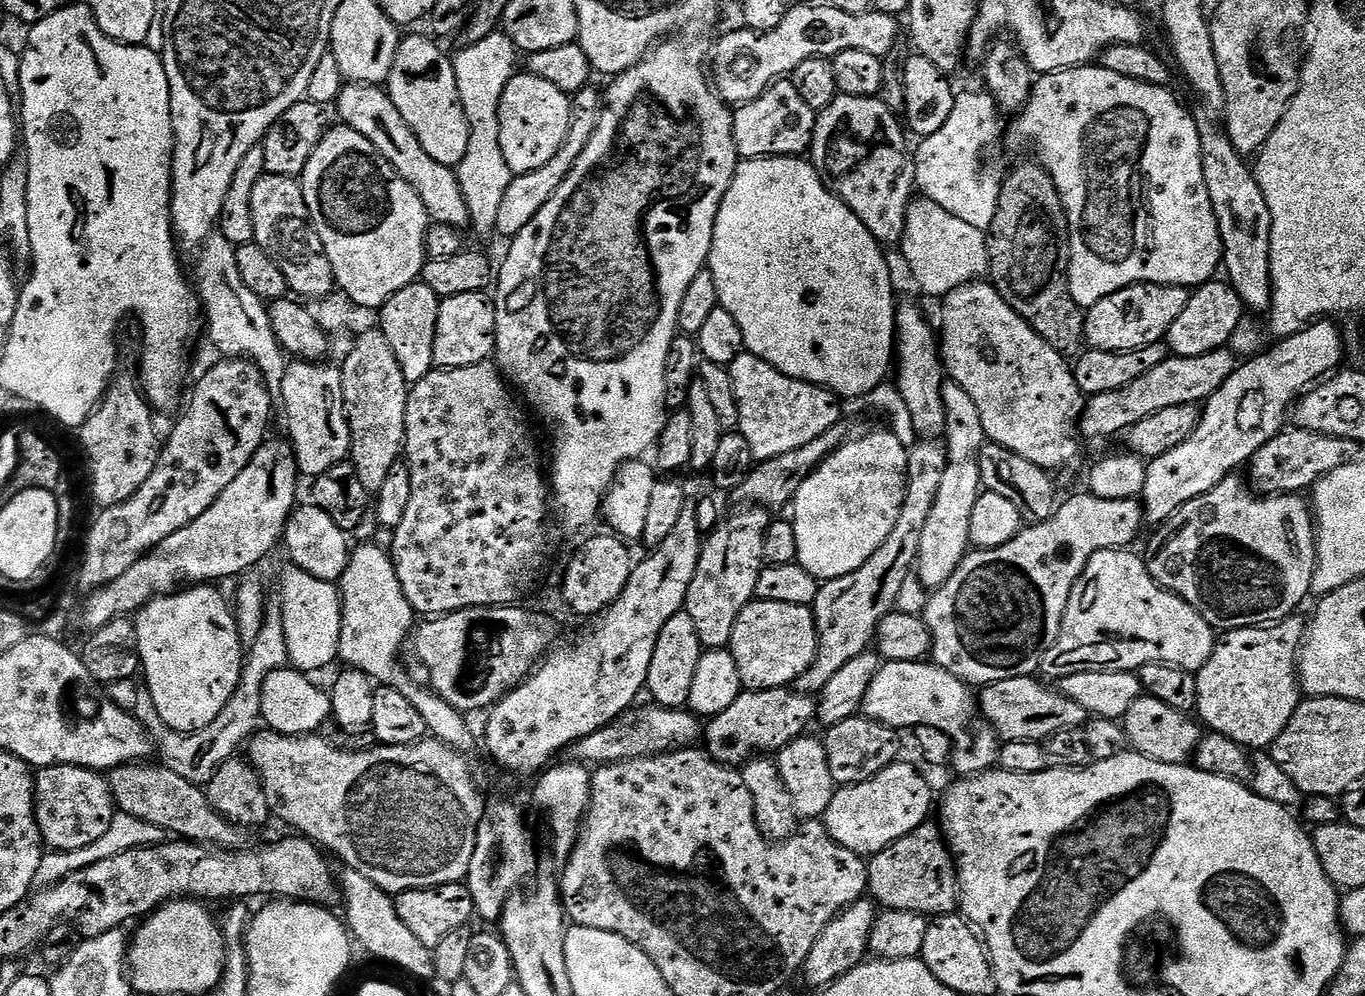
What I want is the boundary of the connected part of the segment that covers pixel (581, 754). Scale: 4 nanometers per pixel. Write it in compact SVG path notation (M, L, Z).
M637 707L621 716L620 719L612 721L605 728L600 728L594 734L577 740L574 745L574 753L576 752L577 758L584 764L592 764L591 766L617 764L623 760L659 756L666 752L686 748L695 745L701 739L701 721L691 711L651 707Z

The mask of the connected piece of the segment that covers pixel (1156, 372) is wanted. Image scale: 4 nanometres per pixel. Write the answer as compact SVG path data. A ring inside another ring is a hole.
M1227 347L1218 348L1202 356L1169 356L1153 370L1147 371L1142 378L1135 379L1125 387L1089 397L1081 413L1079 431L1083 437L1085 435L1088 438L1106 438L1118 433L1121 435L1160 410L1206 402L1221 388L1226 378L1234 374L1237 366L1236 353Z

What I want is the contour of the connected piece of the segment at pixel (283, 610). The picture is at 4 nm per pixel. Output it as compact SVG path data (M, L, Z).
M288 566L280 580L278 603L282 626L286 630L291 667L305 674L313 674L327 664L337 663L342 630L339 587L333 582L319 580L306 570Z

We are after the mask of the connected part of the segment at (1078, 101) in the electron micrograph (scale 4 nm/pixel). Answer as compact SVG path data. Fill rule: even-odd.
M1099 66L1067 68L1061 72L1041 75L1033 83L1028 107L1013 119L1017 119L1012 124L1013 134L1020 140L1028 140L1029 146L1036 151L1035 159L1054 178L1054 186L1064 203L1064 212L1068 216L1068 249L1070 250L1068 285L1074 302L1081 310L1093 308L1095 304L1102 302L1102 298L1123 288L1129 288L1132 284L1176 284L1180 288L1195 290L1211 281L1220 268L1220 259L1224 256L1226 240L1218 230L1210 194L1206 190L1198 126L1193 113L1191 111L1188 113L1176 101L1175 94L1170 91L1167 87L1138 82L1134 78L1114 74L1114 70L1106 70Z

